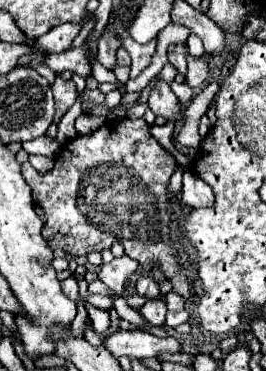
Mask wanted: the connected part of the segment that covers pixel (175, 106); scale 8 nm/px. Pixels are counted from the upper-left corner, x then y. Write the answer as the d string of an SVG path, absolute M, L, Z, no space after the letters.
M158 75L154 79L156 79L156 85L150 91L148 107L152 109L154 115L162 115L168 121L178 121L182 117L182 105L178 97L172 93L166 81L162 81Z

